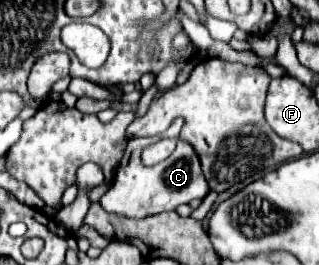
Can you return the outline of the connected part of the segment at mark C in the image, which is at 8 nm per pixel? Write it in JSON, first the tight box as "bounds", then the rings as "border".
{"bounds":[100,138,208,220],"border":[[[130,138],[128,140],[128,146],[126,146],[126,152],[124,152],[124,158],[120,160],[120,166],[116,170],[116,178],[114,178],[114,184],[110,186],[110,190],[100,198],[100,204],[106,212],[114,212],[118,216],[124,216],[124,218],[134,218],[134,220],[142,220],[142,218],[148,218],[148,216],[154,216],[154,214],[160,214],[160,212],[166,212],[166,210],[174,210],[176,206],[180,204],[188,204],[190,200],[194,198],[204,198],[208,194],[208,184],[206,184],[206,178],[202,176],[202,170],[200,170],[200,160],[194,152],[194,148],[190,148],[190,144],[184,144],[180,142],[178,148],[160,164],[154,164],[154,166],[144,166],[142,164],[142,150],[146,148],[146,144],[152,144],[148,142],[148,138]]]}

